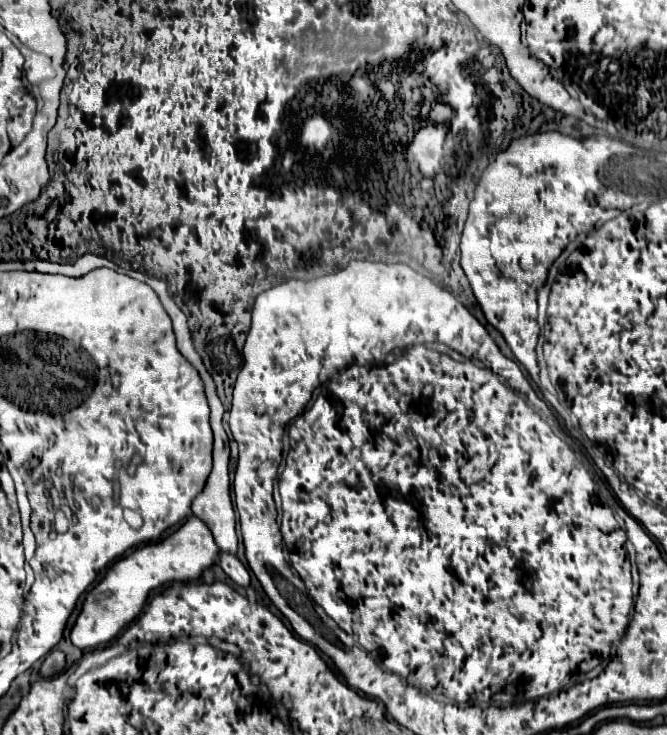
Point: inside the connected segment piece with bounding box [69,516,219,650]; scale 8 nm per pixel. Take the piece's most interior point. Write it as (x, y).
(120, 596)

